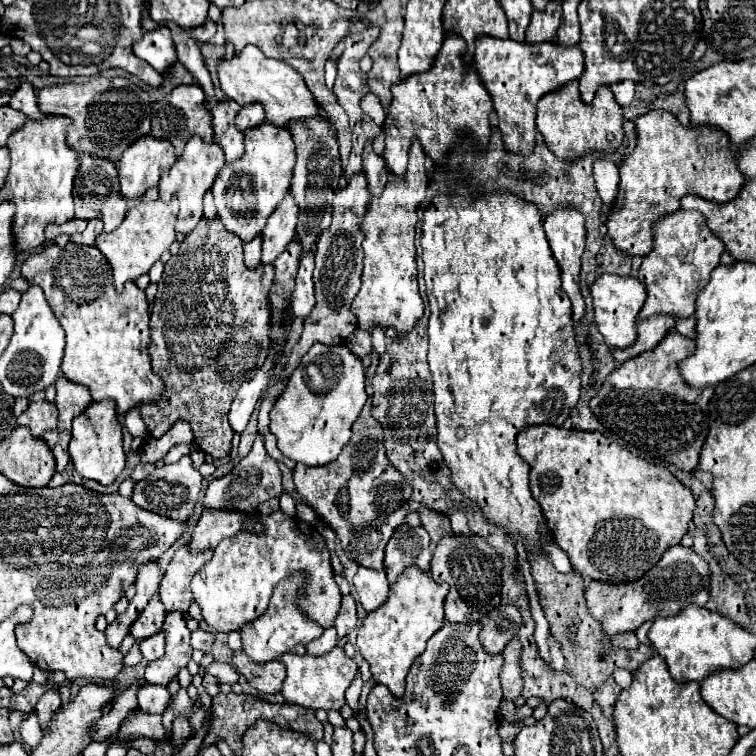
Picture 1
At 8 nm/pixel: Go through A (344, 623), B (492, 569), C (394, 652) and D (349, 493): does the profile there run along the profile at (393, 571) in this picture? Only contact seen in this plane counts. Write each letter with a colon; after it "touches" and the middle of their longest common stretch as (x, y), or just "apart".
A: apart
B: touches (430, 559)
C: touches (405, 569)
D: touches (386, 544)

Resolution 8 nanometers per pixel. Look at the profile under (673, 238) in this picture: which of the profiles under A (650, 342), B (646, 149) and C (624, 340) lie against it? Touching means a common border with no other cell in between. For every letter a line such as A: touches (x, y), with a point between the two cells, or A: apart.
A: touches (658, 314)
B: touches (653, 231)
C: touches (646, 295)

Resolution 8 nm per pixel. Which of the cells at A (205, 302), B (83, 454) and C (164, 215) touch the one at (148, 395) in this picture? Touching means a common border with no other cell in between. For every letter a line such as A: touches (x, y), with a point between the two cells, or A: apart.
A: touches (151, 363)
B: touches (108, 399)
C: touches (111, 271)

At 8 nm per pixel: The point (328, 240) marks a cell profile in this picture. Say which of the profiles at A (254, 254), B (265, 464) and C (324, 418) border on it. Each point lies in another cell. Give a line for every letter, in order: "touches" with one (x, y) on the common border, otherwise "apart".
A: apart
B: touches (266, 450)
C: touches (283, 391)

